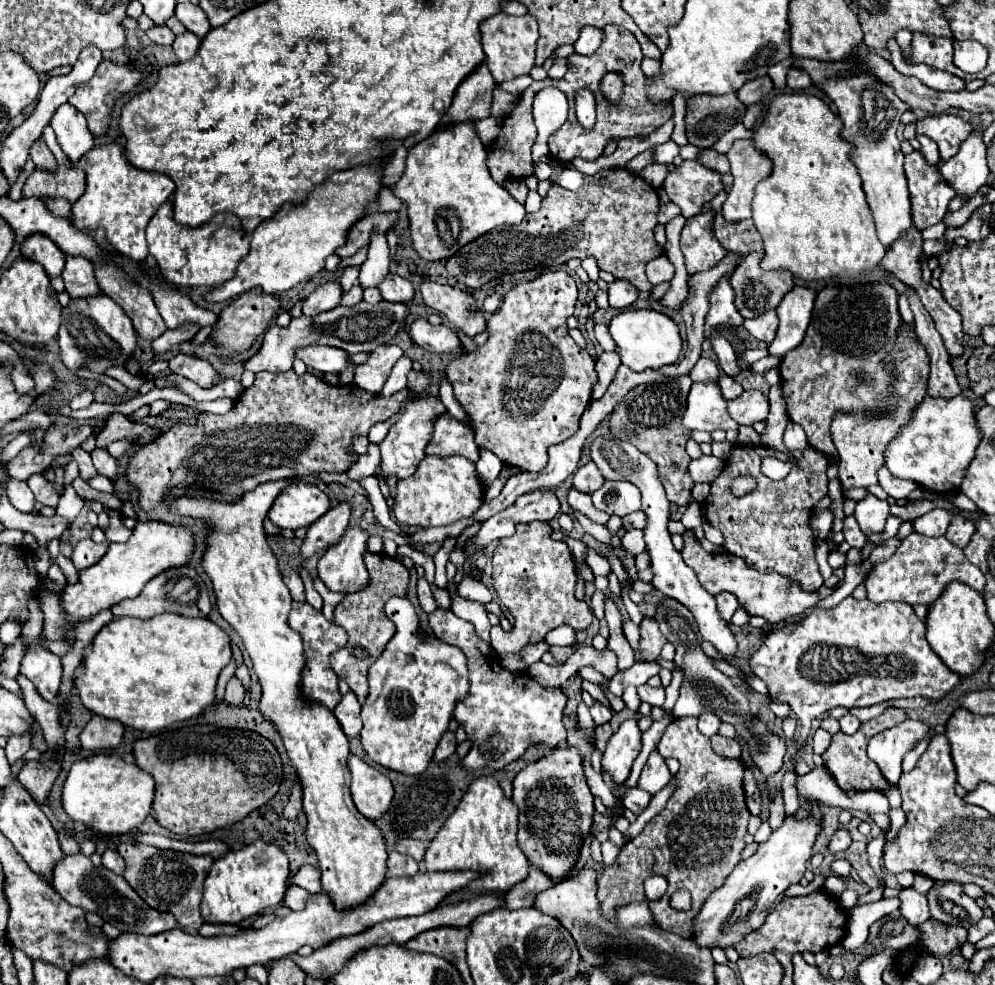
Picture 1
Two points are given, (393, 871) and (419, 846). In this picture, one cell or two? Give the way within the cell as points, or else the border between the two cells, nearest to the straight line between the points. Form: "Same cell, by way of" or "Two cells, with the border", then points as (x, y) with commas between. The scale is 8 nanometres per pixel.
Two cells, with the border (394, 850), (396, 850), (398, 853), (409, 855), (411, 858), (414, 858), (421, 865)

